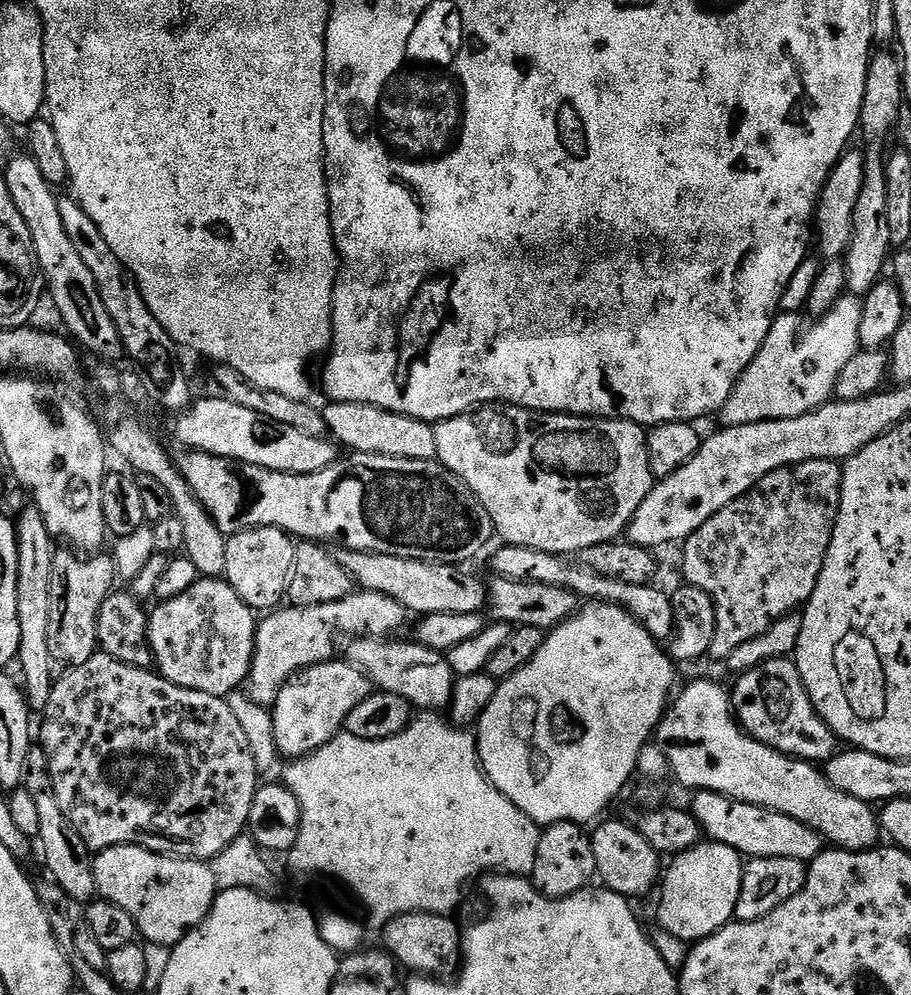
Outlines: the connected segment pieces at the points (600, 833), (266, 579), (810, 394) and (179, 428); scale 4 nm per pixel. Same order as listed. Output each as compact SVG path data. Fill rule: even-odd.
M607 820L597 823L590 832L599 883L611 892L617 892L619 896L629 898L644 896L651 888L653 891L662 876L660 853L654 850L654 846L650 846L650 842L646 842L646 838L642 838L640 831L631 823L623 824L620 820Z
M251 528L245 532L239 532L228 537L228 545L226 546L226 570L223 579L234 588L238 594L238 598L253 610L260 608L268 608L264 610L272 610L277 607L288 595L288 583L292 577L294 570L294 554L296 553L296 544L293 537L287 532L283 532L280 528Z
M845 294L824 316L800 336L800 316L781 311L766 334L754 362L738 378L730 398L718 413L721 425L733 428L754 422L798 418L833 399L838 376L850 358L861 351L858 328L862 326L863 303Z
M197 399L191 408L175 417L176 440L184 444L180 446L290 474L310 474L336 463L338 448L331 439L302 434L294 426L282 426L282 422L254 414L254 410L246 410L246 406L238 406L233 400L219 399Z

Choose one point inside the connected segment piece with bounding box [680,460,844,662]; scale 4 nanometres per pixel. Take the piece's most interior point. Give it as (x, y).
(759, 558)

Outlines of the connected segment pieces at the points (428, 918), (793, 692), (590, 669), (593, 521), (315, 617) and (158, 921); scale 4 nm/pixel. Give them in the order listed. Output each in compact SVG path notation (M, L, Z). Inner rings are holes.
M411 912L395 916L382 929L382 935L384 935L383 951L387 952L401 969L409 968L407 970L409 973L433 978L455 977L462 967L462 940L458 935L458 928L455 928L448 919L447 915L434 916L425 912Z
M795 659L762 662L762 666L754 666L754 670L739 673L735 680L736 685L730 688L732 710L748 735L797 760L827 762L836 755L837 738L830 726L822 722L818 710L814 710L814 702L810 702L810 694L806 694Z
M589 603L581 607L571 620L562 622L557 628L551 629L545 635L542 646L538 646L538 654L534 654L534 658L530 658L530 662L526 662L522 670L510 674L505 680L497 683L494 698L488 703L486 710L475 725L474 735L476 749L480 755L480 765L484 767L490 783L499 792L506 794L506 798L510 798L510 802L514 802L514 806L518 806L518 810L522 810L522 814L526 814L535 824L547 826L558 822L570 822L588 826L599 821L605 815L603 812L611 806L612 799L627 786L628 779L634 776L637 771L636 763L639 760L639 752L650 744L656 727L660 724L660 719L668 711L669 703L677 691L677 665L671 655L665 649L663 652L660 648L663 648L661 641L654 639L625 608L618 604Z
M486 404L434 427L438 460L486 506L497 537L504 544L526 546L543 552L579 554L590 546L623 537L638 506L650 494L654 477L648 461L648 438L641 425L629 420L601 420L532 412L513 404Z
M363 590L353 591L352 595L338 602L322 606L287 607L281 607L265 615L268 617L265 620L261 619L256 629L256 653L253 655L251 675L246 681L246 688L253 702L265 706L276 703L278 694L284 689L288 679L296 675L300 669L324 664L337 655L336 632L344 636L343 638L357 636L392 638L410 619L408 609L394 602L394 598Z
M123 844L117 848L106 848L93 859L96 891L103 899L122 906L130 918L134 918L136 931L147 943L175 946L190 930L194 930L206 918L216 901L218 889L214 874L203 860L182 860L179 856L166 856L152 852L149 848L135 848Z

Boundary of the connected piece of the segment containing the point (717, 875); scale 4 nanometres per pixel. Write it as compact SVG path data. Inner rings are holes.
M701 842L671 857L658 884L660 905L656 908L659 927L670 930L674 938L689 942L705 940L719 928L733 923L746 860L730 846Z

